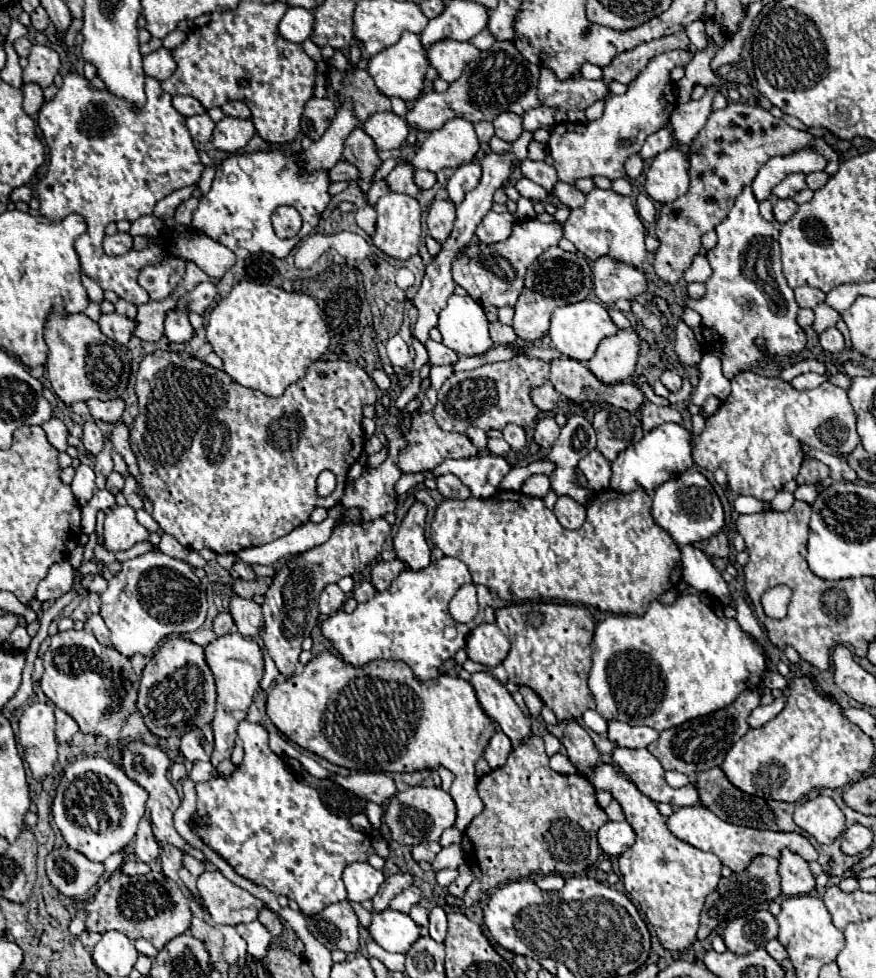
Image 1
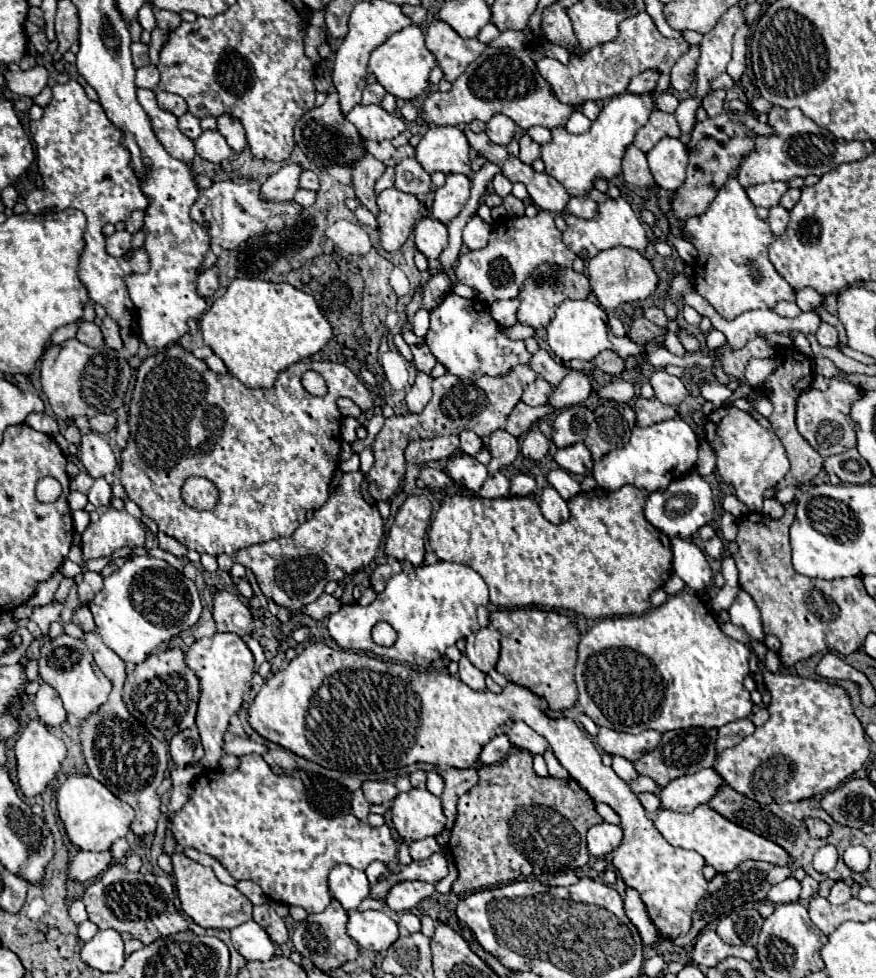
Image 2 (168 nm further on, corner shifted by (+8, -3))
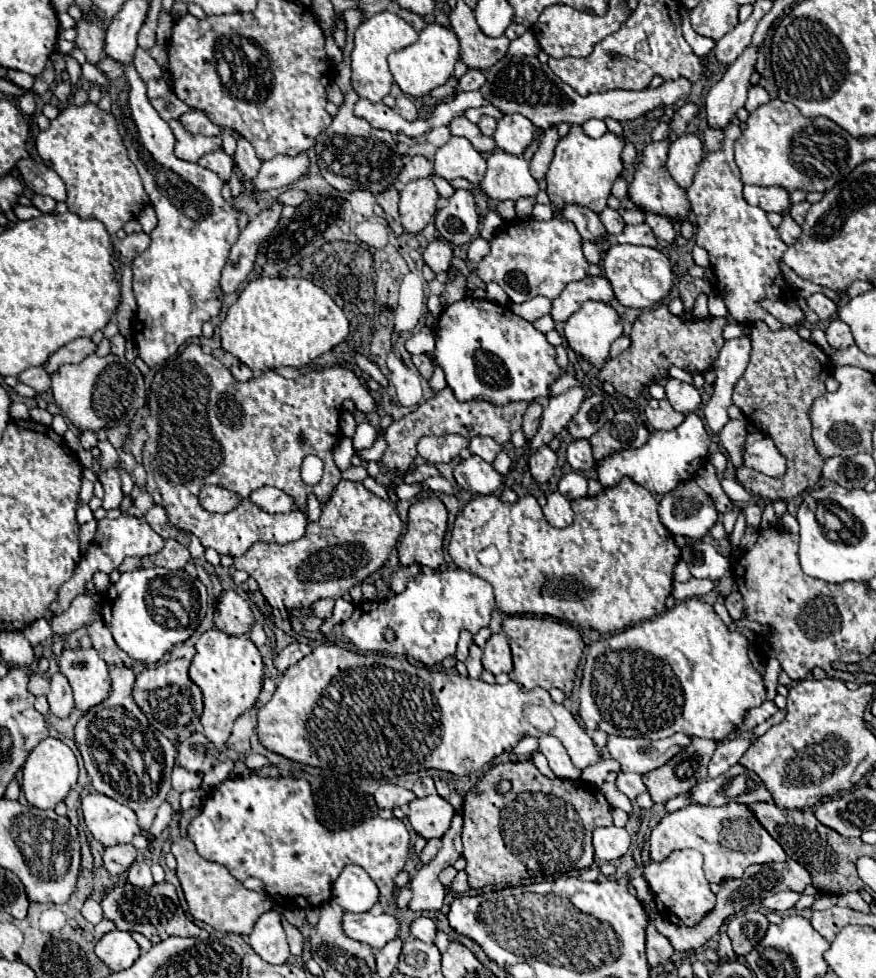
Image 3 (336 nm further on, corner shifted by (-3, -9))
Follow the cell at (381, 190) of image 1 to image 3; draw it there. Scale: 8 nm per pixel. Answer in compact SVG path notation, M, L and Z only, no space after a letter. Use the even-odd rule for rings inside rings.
M413 156L413 158L409 158L409 160L403 164L397 180L399 180L401 184L409 184L409 182L413 182L413 180L417 180L417 178L425 178L425 176L429 176L429 174L433 174L431 160L423 158L423 156Z

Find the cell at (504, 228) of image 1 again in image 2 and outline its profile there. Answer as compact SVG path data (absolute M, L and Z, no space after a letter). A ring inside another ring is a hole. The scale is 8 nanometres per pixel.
M472 216L468 220L468 224L464 226L462 242L470 250L480 250L480 248L484 248L488 244L490 232L492 232L492 226L490 224L486 224L484 220L480 220L480 216Z

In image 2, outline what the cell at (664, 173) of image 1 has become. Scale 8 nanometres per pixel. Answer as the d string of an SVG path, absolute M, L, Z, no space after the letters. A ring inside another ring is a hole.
M662 138L646 156L650 172L660 188L678 190L684 184L688 150L680 138Z

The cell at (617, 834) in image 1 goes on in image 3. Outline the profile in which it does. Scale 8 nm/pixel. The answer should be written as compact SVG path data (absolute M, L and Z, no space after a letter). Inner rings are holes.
M617 826L599 828L593 834L593 846L595 846L595 858L599 862L611 862L621 858L629 850L631 836L627 834L625 828Z

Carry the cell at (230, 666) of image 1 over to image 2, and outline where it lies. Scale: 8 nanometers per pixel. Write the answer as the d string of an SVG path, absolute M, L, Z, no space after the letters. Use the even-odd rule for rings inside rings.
M214 634L212 638L196 640L186 652L186 666L194 670L200 680L200 702L196 712L196 726L202 738L202 746L206 750L202 764L206 770L218 768L222 758L222 738L228 728L228 720L242 706L244 694L252 688L254 674L254 656L244 640L236 634Z

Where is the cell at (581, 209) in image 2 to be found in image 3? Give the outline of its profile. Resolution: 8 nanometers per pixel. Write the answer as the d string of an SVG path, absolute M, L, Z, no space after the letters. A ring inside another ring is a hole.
M605 208L605 210L599 214L599 218L601 218L601 222L603 222L603 226L605 226L605 230L607 230L609 234L619 234L619 232L623 230L623 226L625 226L621 214L619 214L617 210L613 210L613 208Z

